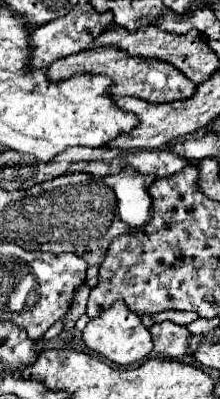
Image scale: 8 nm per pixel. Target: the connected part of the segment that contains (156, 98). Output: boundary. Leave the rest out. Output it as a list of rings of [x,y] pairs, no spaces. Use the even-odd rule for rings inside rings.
[[[93,46],[79,54],[57,60],[47,68],[49,80],[67,80],[69,76],[75,76],[79,72],[105,74],[105,76],[113,78],[113,82],[115,82],[111,86],[113,96],[135,96],[135,98],[155,102],[155,104],[187,100],[195,94],[195,88],[197,88],[197,84],[191,82],[187,76],[183,76],[183,72],[179,72],[173,64],[163,62],[163,60],[147,60],[147,58],[143,60],[137,56],[127,56],[127,52],[123,52],[121,48],[115,48],[115,46]]]

